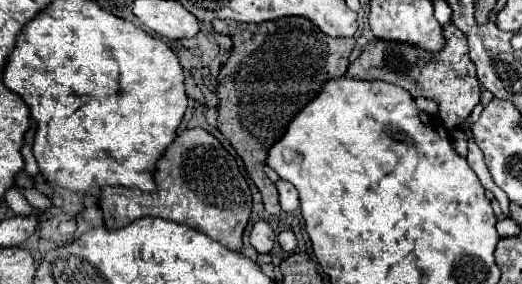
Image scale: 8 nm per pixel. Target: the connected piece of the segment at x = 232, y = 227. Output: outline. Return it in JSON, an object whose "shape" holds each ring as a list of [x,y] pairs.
{"shape":[[[189,129],[183,135],[177,135],[157,161],[153,181],[157,187],[153,193],[127,187],[101,189],[99,209],[103,211],[107,229],[121,229],[139,217],[151,215],[189,225],[231,251],[241,249],[243,229],[251,213],[251,191],[235,157],[231,157],[211,133],[205,129]]]}

